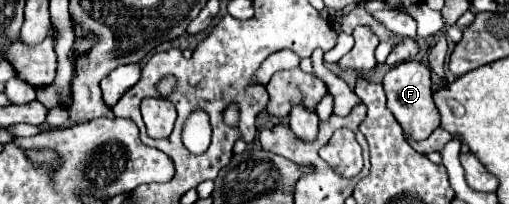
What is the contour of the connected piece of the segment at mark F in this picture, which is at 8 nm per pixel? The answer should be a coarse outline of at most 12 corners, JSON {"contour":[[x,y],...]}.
{"contour":[[403,61],[383,77],[387,107],[413,141],[437,123],[431,71]]}

